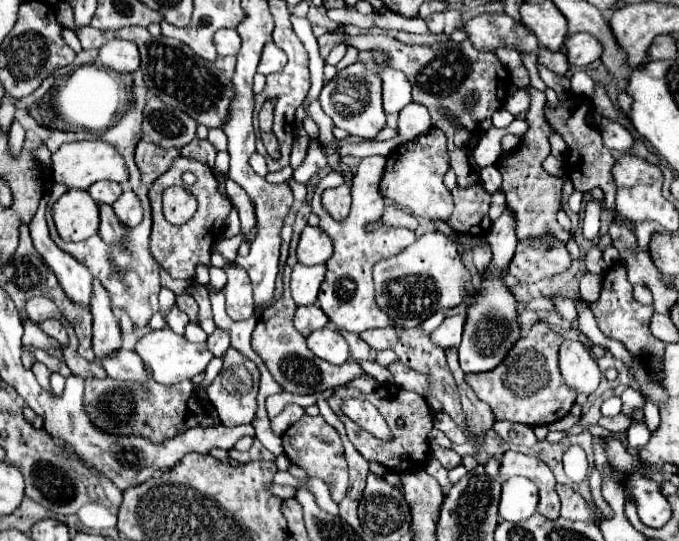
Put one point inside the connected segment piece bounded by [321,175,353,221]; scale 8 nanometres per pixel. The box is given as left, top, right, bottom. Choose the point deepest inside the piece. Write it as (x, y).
(336, 201)

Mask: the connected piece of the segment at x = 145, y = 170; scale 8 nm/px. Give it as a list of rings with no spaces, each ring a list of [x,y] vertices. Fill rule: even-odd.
[[[143,139],[135,147],[135,163],[141,171],[141,179],[145,185],[151,185],[159,175],[163,175],[171,167],[175,157],[179,157],[177,149],[163,149]]]

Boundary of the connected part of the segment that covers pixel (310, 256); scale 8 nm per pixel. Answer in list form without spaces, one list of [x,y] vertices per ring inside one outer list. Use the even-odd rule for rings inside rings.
[[[307,225],[297,245],[297,261],[303,265],[317,265],[327,263],[331,255],[333,255],[331,239],[319,227]]]

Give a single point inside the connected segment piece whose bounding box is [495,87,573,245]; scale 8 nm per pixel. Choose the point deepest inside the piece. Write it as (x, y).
(534, 197)

